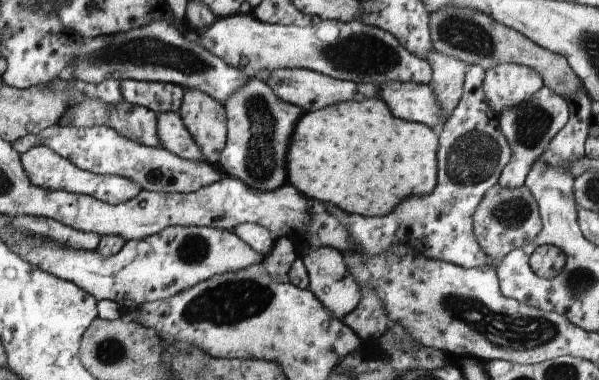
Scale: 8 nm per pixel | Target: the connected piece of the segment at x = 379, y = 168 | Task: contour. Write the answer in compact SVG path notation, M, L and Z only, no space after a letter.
M380 97L364 99L361 101L349 100L325 106L317 111L307 112L302 115L300 122L294 127L292 142L289 144L288 158L286 159L287 182L294 185L308 200L316 199L323 203L333 204L347 213L358 213L365 217L381 217L392 212L401 200L408 199L412 195L430 194L436 186L438 174L438 164L441 163L437 154L440 136L438 131L431 129L428 125L417 123L416 121L404 120L395 117L390 112L388 105Z

